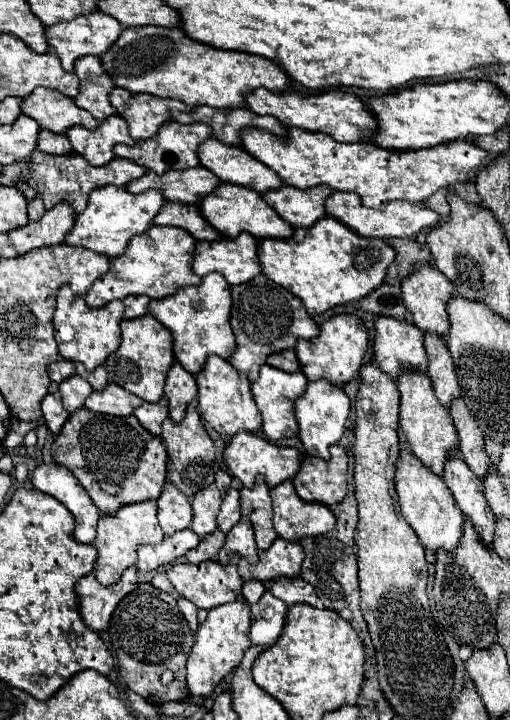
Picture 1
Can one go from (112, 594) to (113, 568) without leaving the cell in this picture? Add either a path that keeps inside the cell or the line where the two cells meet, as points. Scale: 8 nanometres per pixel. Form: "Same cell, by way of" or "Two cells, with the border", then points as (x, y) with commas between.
Two cells, with the border (93, 572), (96, 579), (102, 585), (113, 585), (119, 581), (119, 578), (121, 578), (128, 567), (135, 566)

